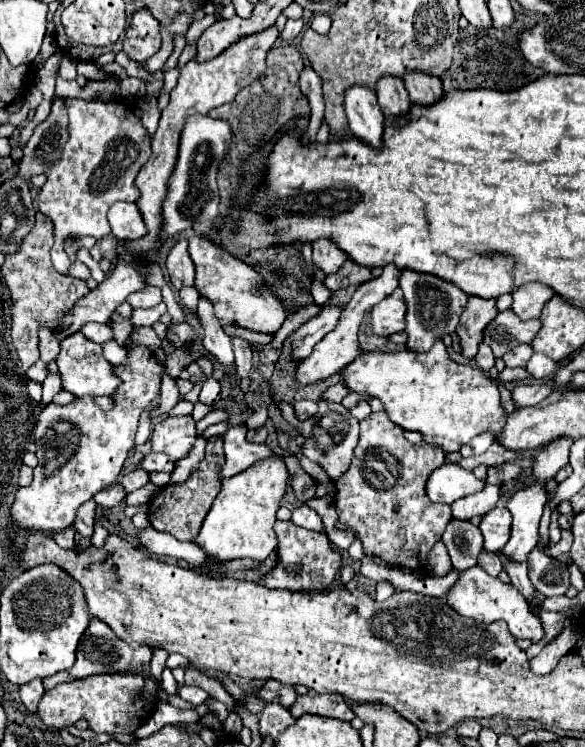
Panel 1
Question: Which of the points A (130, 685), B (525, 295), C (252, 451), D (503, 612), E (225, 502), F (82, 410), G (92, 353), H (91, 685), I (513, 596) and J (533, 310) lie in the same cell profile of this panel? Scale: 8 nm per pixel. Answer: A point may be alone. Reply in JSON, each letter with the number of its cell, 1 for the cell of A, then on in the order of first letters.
{"A":1,"B":2,"C":3,"D":4,"E":5,"F":6,"G":7,"H":1,"I":4,"J":2}

